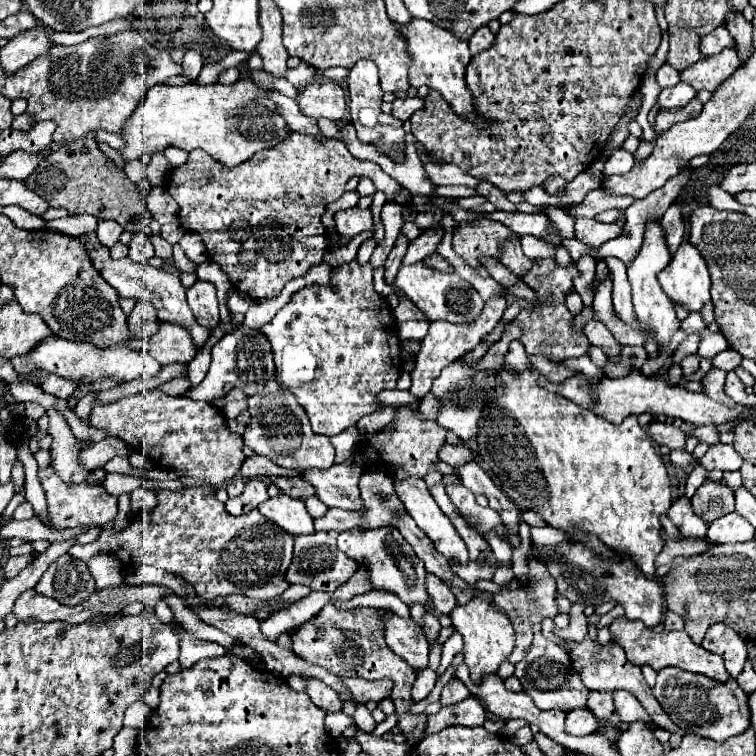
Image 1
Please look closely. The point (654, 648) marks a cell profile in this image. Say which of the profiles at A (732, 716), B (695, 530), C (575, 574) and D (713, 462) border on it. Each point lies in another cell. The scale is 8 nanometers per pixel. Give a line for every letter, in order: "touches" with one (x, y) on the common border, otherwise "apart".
A: touches (694, 672)
B: apart
C: touches (639, 620)
D: apart

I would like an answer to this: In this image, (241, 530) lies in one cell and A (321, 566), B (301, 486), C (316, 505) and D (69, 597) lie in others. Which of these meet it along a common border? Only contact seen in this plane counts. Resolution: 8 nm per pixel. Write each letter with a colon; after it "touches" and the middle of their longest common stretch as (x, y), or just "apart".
A: touches (290, 562)
B: apart
C: apart
D: touches (77, 558)

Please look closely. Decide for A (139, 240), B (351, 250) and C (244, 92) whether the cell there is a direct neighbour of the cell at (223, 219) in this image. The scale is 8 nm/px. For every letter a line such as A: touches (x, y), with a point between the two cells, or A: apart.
A: apart
B: touches (324, 253)
C: touches (239, 163)

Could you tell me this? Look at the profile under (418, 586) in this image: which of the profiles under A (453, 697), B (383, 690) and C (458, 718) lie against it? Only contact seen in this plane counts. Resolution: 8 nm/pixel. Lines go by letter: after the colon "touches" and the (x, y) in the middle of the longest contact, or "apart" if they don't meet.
A: apart
B: apart
C: apart

